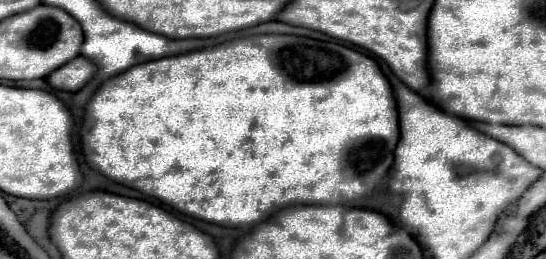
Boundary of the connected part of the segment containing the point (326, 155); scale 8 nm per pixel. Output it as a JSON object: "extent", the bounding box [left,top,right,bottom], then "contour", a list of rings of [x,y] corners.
{"extent":[79,35,399,227],"contour":[[[251,35],[237,37],[209,49],[153,59],[107,79],[91,97],[91,105],[87,103],[79,135],[85,163],[107,179],[137,189],[143,195],[155,197],[177,213],[189,215],[199,221],[217,223],[225,227],[253,227],[275,211],[289,205],[337,205],[369,195],[391,167],[393,149],[399,141],[399,121],[395,111],[395,99],[391,95],[391,85],[371,57],[335,41],[325,43],[297,35]]]}

